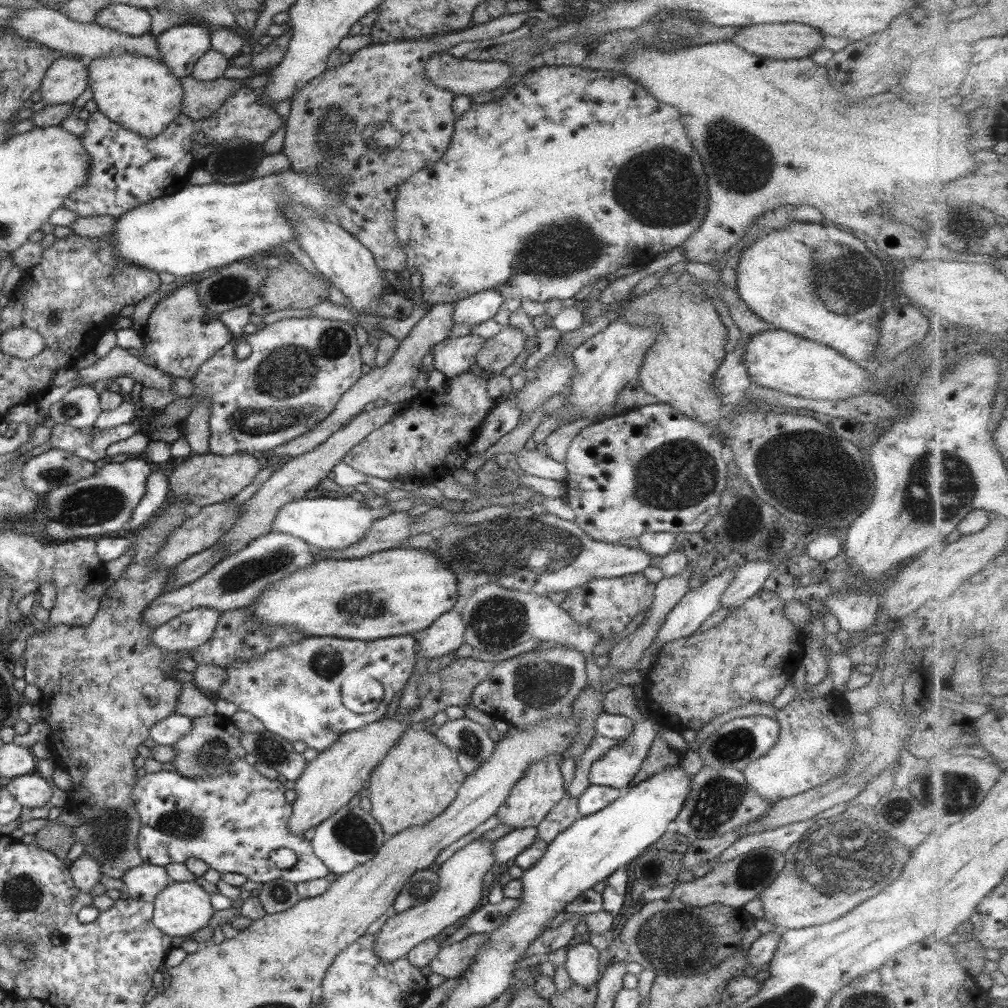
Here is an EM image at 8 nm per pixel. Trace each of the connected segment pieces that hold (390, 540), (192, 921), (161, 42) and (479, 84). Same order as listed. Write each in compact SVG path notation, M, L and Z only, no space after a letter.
M394 511L391 515L375 520L371 530L360 543L334 551L317 550L314 556L318 559L344 560L364 558L376 552L394 549L403 540L411 537L412 528L410 526L414 521L415 516L408 514L408 511Z
M173 883L160 892L154 900L153 923L168 936L190 936L201 928L209 926L209 920L213 917L210 894L205 892L196 883Z
M184 24L165 30L157 38L162 61L179 80L192 75L195 64L211 49L212 29Z
M449 52L438 54L431 58L424 68L426 79L433 82L440 88L449 90L455 96L474 94L484 94L485 92L492 92L497 88L502 91L502 86L512 75L512 67L502 61L490 61L484 59L482 61L469 61L465 58L458 58L452 56Z

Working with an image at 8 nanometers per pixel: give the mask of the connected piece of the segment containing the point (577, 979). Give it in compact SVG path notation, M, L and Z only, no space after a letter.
M579 943L568 947L565 969L573 984L588 988L601 979L600 952L590 943Z

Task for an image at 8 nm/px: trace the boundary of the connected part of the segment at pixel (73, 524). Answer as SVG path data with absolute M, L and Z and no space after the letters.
M130 456L124 462L100 464L94 476L75 484L53 488L47 493L46 532L57 542L63 542L125 530L146 492L146 481L153 469L154 465L146 458Z

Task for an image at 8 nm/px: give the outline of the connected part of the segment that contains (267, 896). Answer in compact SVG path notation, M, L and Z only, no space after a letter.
M281 879L262 883L262 890L257 898L270 914L284 912L301 900L295 885Z

